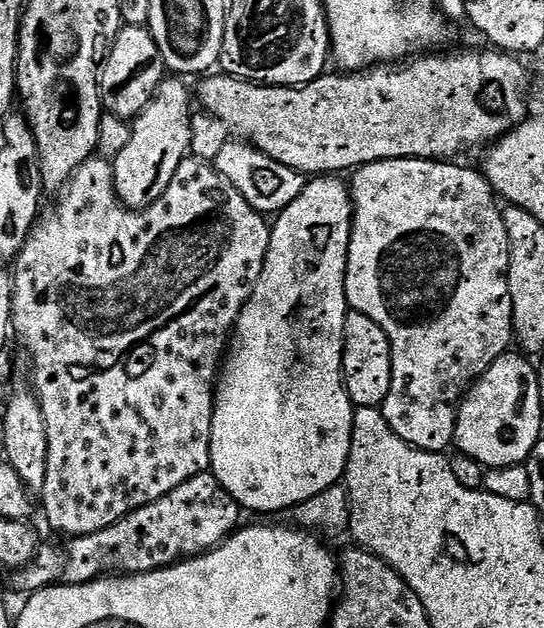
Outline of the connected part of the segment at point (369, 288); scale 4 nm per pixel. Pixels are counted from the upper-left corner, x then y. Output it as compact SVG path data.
M402 157L388 161L374 161L360 165L350 178L351 203L355 206L355 218L351 220L351 242L347 252L347 278L345 291L347 304L354 312L369 315L385 335L389 335L391 344L391 362L393 363L393 383L389 395L381 407L389 427L406 445L415 449L424 449L430 453L443 453L452 448L455 440L455 424L459 418L461 398L479 380L501 354L508 352L513 345L513 307L509 299L507 286L507 268L509 267L509 231L505 231L503 209L497 200L497 194L484 179L478 168L466 169L459 163L448 163L443 159L424 159L421 157Z

